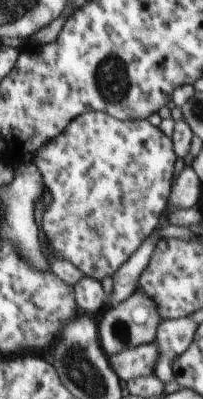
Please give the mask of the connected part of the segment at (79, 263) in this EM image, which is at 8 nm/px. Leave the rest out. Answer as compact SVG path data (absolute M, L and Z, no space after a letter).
M92 109L84 112L81 116L74 118L62 133L59 133L55 138L46 142L35 153L32 163L43 175L44 183L46 183L46 191L50 191L50 195L54 197L52 205L44 211L42 215L42 229L46 231L44 234L48 241L50 250L49 253L53 258L62 258L64 261L72 262L84 276L90 276L97 280L102 280L104 277L112 276L113 273L125 263L126 260L145 242L161 223L161 218L167 207L169 195L171 194L172 177L174 177L174 167L176 167L177 155L173 150L173 141L162 133L162 130L157 126L152 125L149 120L124 120L112 117L101 111Z

